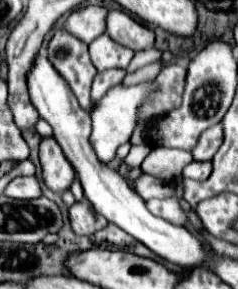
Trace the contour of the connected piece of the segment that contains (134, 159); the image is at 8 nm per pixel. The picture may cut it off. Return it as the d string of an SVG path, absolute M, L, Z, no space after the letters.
M133 145L131 151L129 151L129 155L125 157L125 163L127 163L129 167L141 167L141 163L143 163L143 159L147 157L149 151L151 151L151 147L145 147L145 145Z

